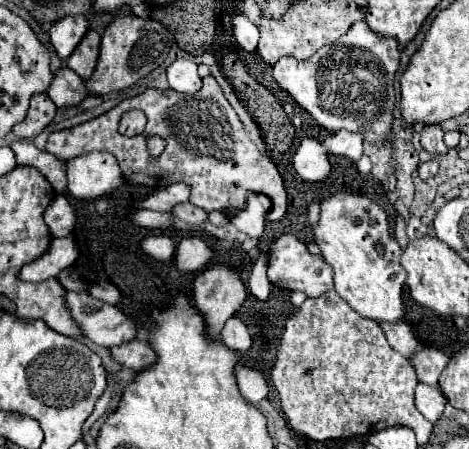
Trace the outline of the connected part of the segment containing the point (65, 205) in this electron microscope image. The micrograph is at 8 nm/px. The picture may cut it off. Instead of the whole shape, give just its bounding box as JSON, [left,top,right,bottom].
[45,196,75,236]

